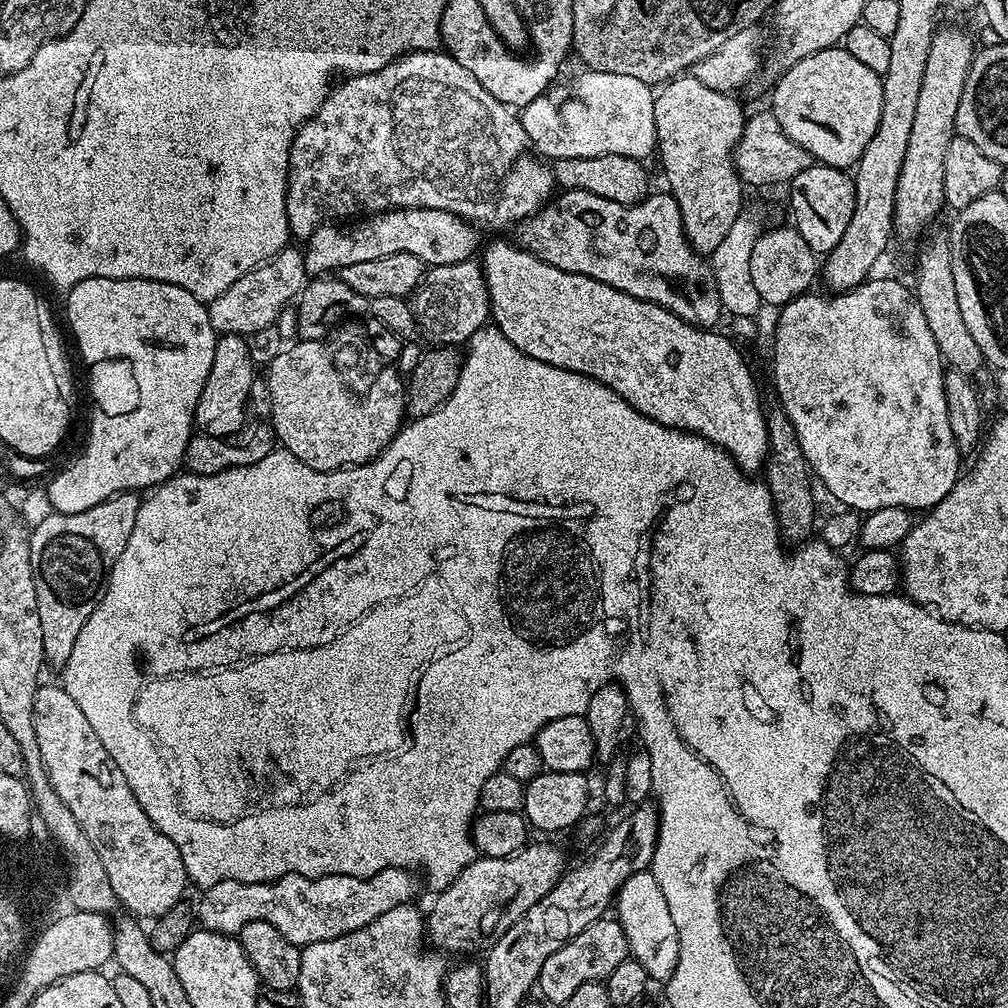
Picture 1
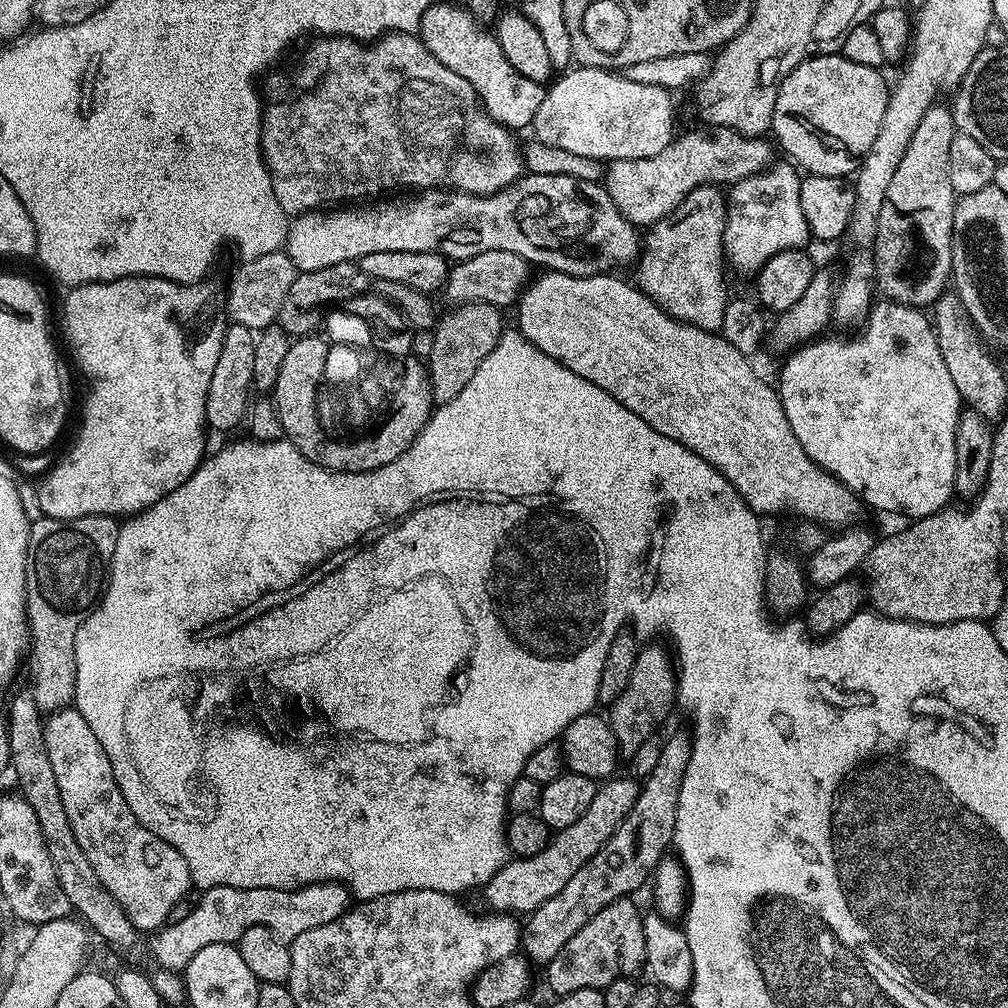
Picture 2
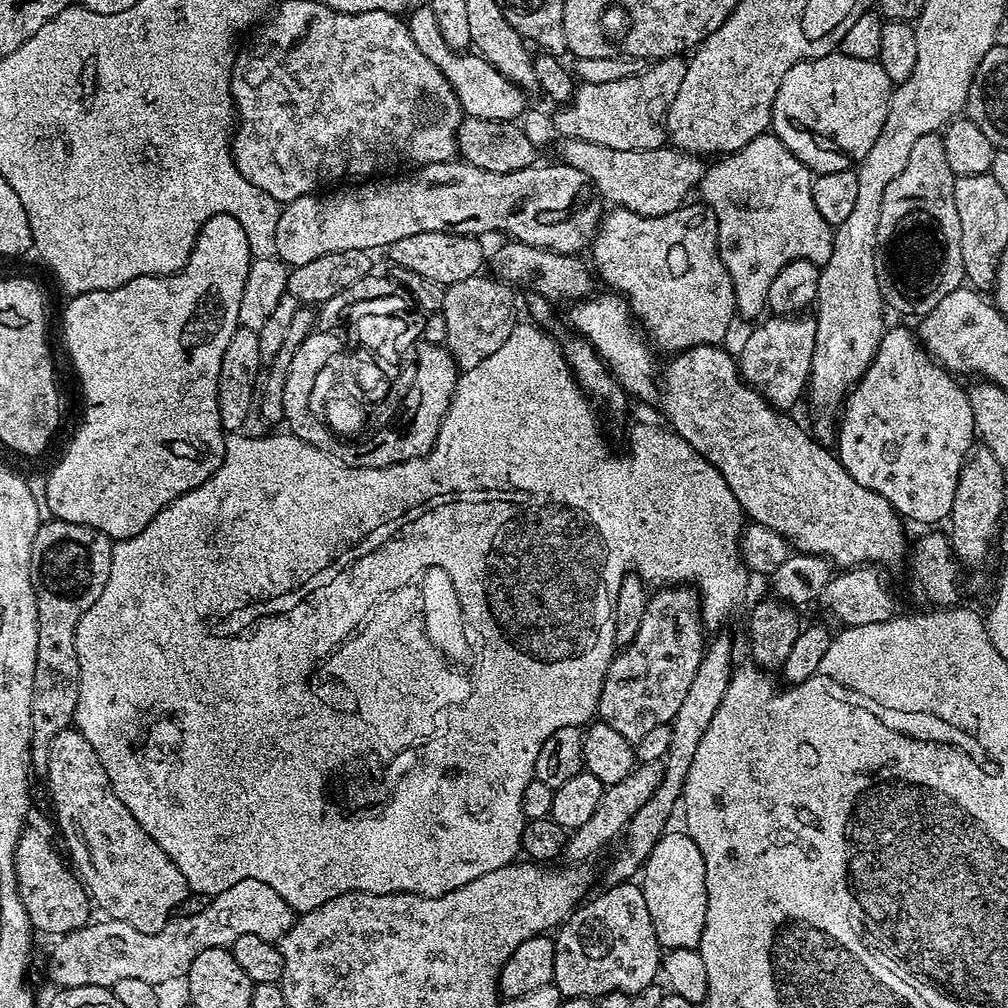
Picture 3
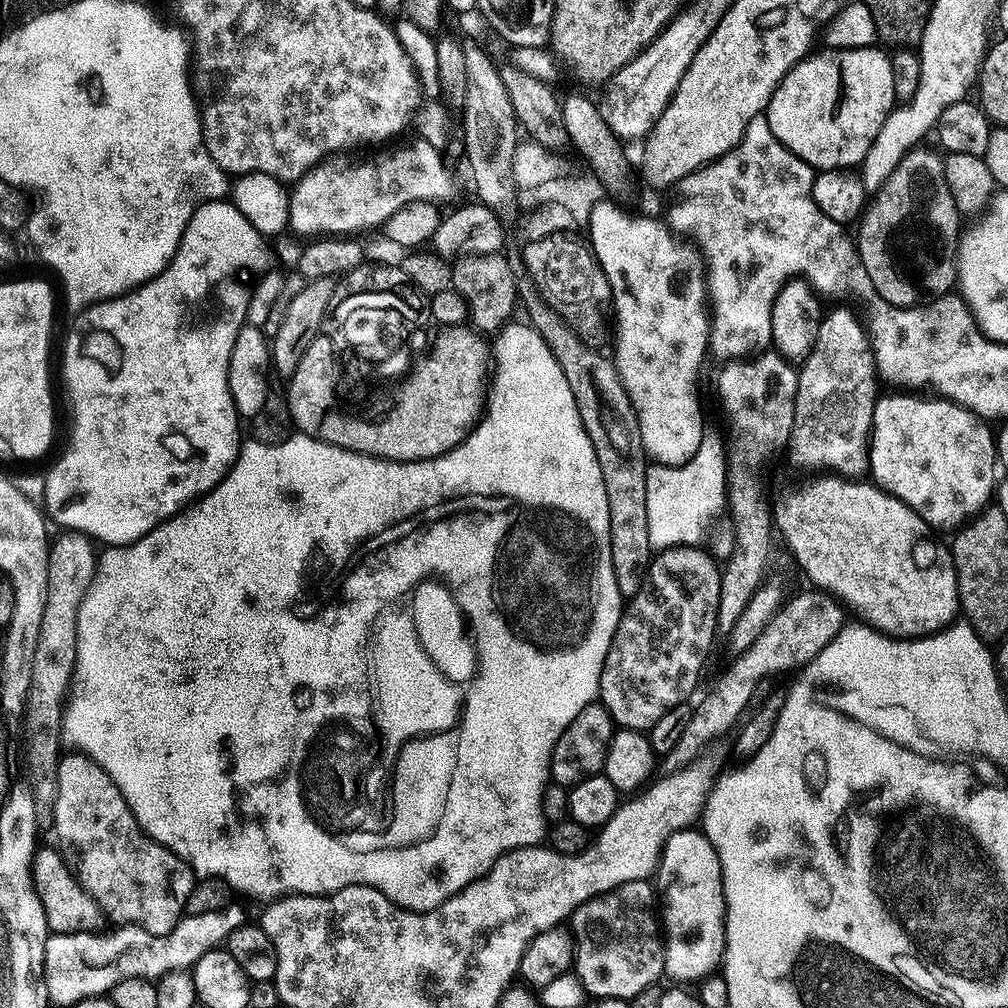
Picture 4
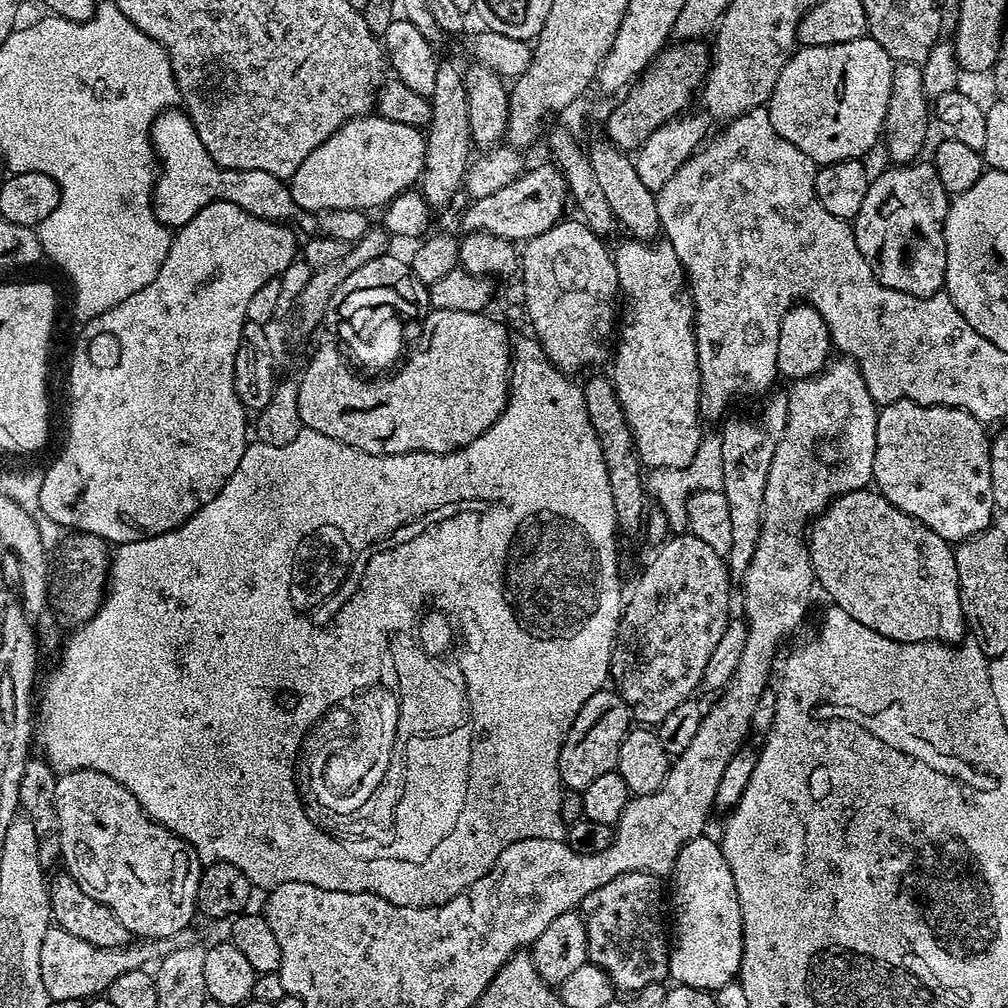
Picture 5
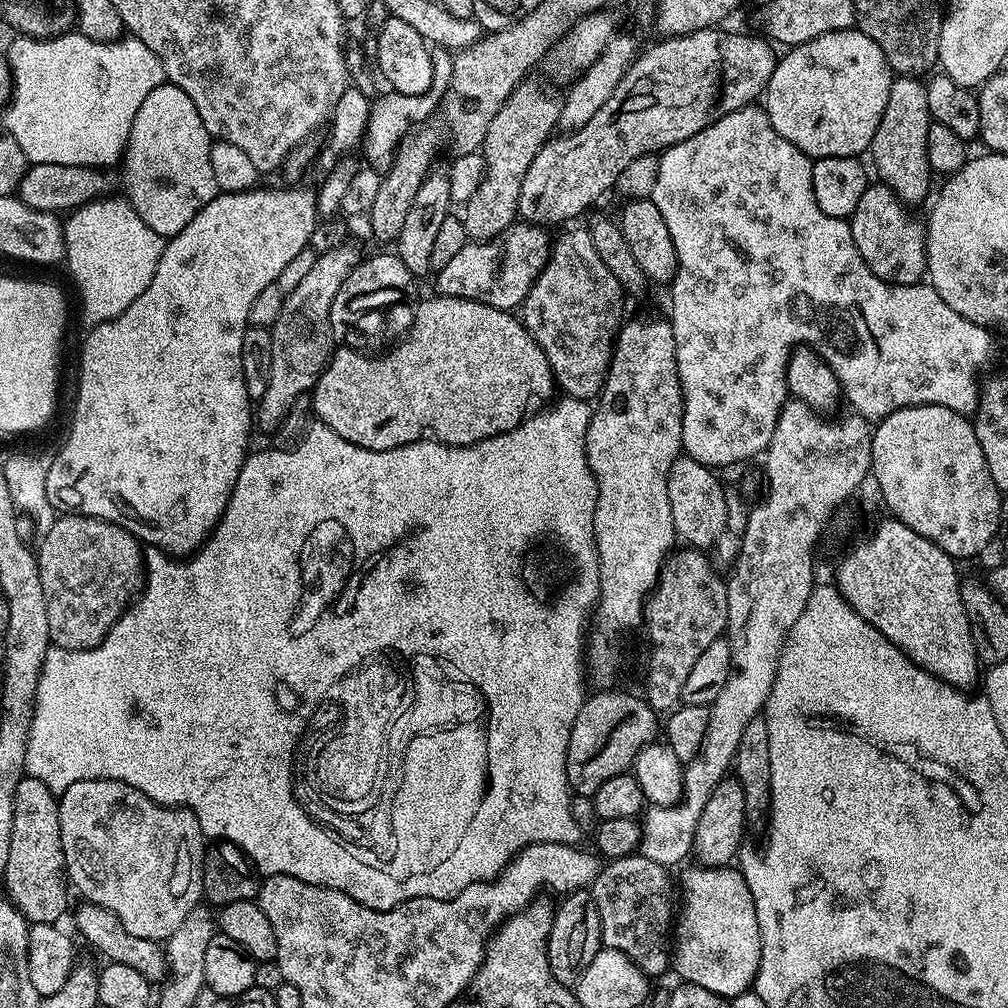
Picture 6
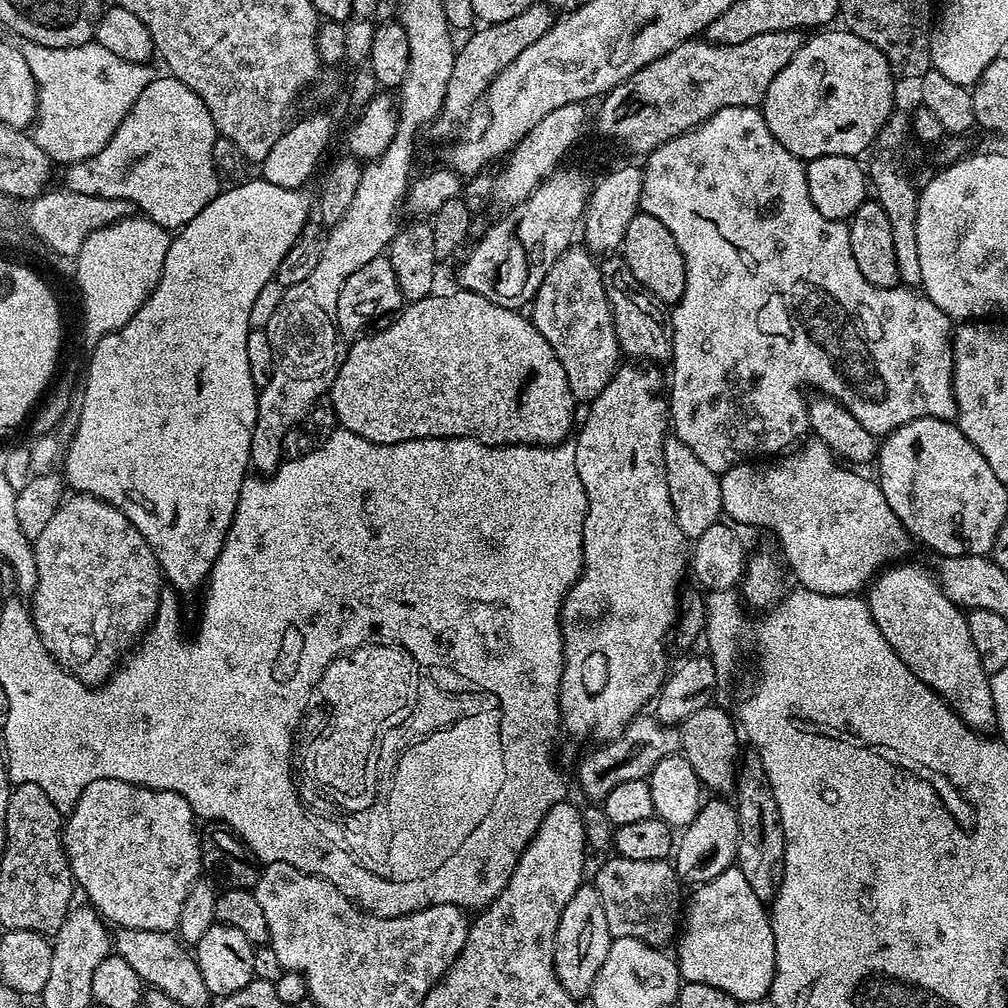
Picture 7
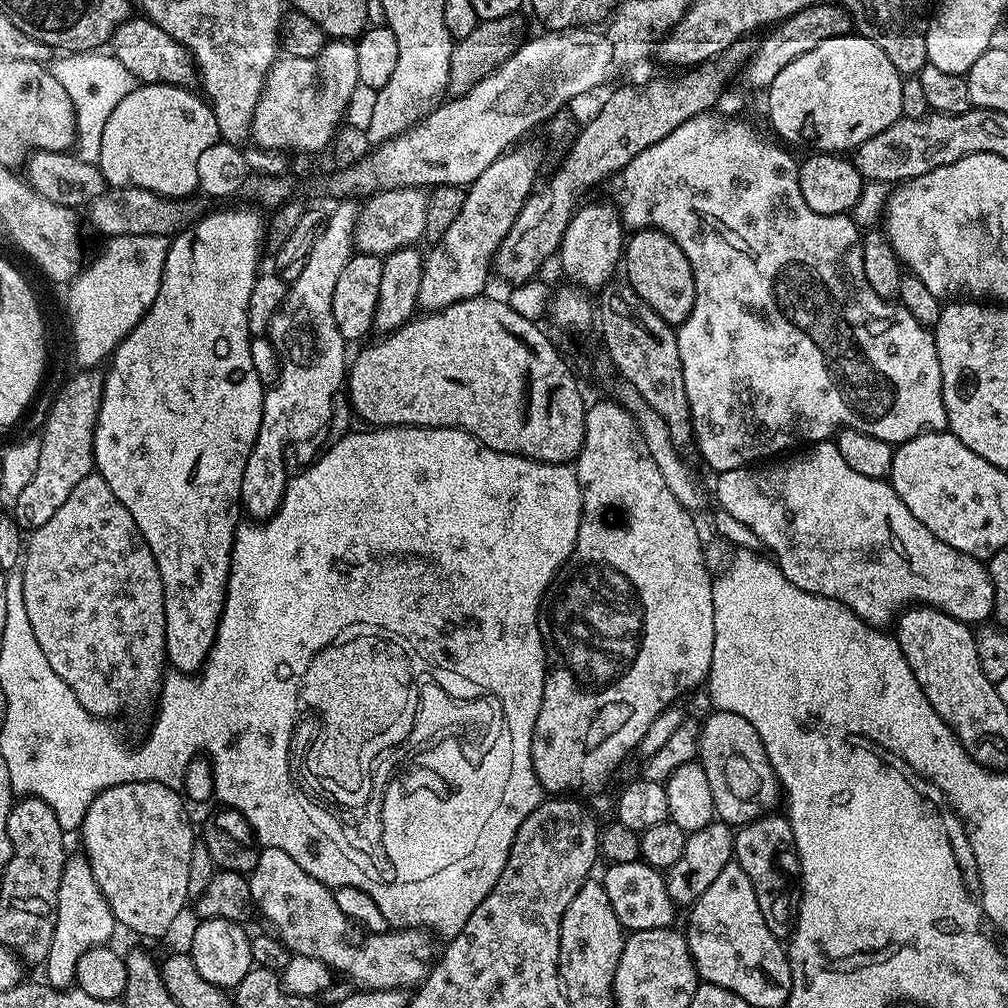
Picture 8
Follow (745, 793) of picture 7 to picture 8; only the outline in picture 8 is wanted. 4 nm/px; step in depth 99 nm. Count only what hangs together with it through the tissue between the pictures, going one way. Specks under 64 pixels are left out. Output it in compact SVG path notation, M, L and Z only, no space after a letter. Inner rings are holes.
M776 815L762 816L741 825L733 837L733 857L735 863L742 866L742 870L751 880L758 910L761 911L766 926L772 934L782 940L791 933L795 923L800 860L797 858L793 842L793 828L787 817Z

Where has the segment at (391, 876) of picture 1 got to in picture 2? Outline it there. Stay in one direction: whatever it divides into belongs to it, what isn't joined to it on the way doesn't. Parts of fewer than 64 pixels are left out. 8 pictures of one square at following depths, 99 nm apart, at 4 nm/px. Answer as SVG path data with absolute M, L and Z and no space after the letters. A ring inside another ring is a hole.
M325 882L322 884L305 884L299 888L235 888L234 886L218 886L209 888L201 895L200 900L182 918L182 922L167 923L151 937L152 956L157 960L159 967L164 970L183 970L202 950L202 946L215 944L236 944L240 935L250 926L266 926L277 938L290 942L298 938L298 934L306 934L306 930L314 930L314 926L326 926L326 922L334 922L343 912L350 907L350 893L342 884Z

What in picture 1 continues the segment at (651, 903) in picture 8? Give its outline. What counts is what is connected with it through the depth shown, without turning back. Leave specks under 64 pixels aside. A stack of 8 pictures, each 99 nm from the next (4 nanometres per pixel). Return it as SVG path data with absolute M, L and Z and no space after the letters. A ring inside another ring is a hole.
M601 918L586 926L578 938L566 942L558 954L550 954L546 958L546 966L542 966L542 974L538 981L538 992L541 992L552 1006L559 1006L578 990L583 984L595 984L608 979L610 970L618 966L618 962L629 959L628 942L620 921L615 918Z

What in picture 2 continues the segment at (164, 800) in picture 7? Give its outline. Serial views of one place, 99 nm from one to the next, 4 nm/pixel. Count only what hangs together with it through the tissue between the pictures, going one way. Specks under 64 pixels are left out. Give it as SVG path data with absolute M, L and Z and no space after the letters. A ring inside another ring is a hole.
M75 706L51 713L44 722L44 737L50 766L54 766L54 778L58 778L62 806L66 806L66 818L70 818L82 854L90 858L90 866L98 873L98 882L114 894L132 925L141 933L155 933L168 923L174 902L193 887L186 858L182 858L170 842L162 842L158 834L146 830L146 826L134 818L134 810L126 806L126 798L122 798L112 777L110 758L106 758L98 734L90 730L86 718L82 718Z

